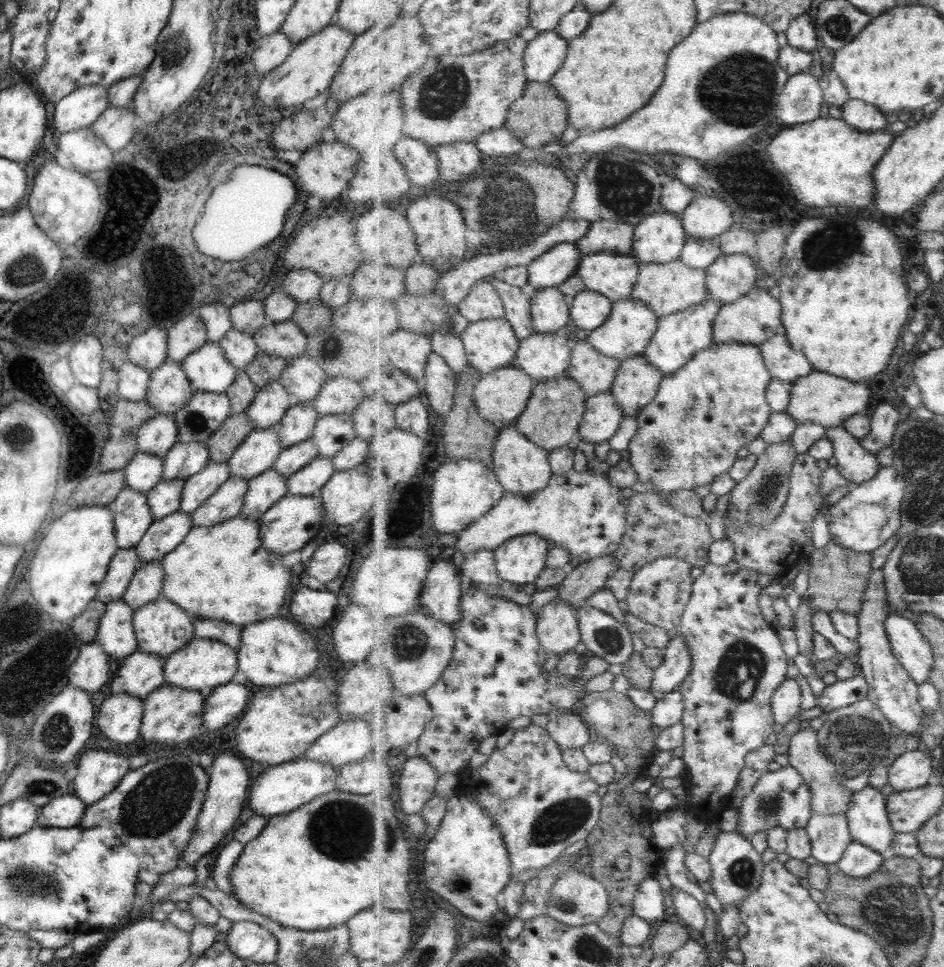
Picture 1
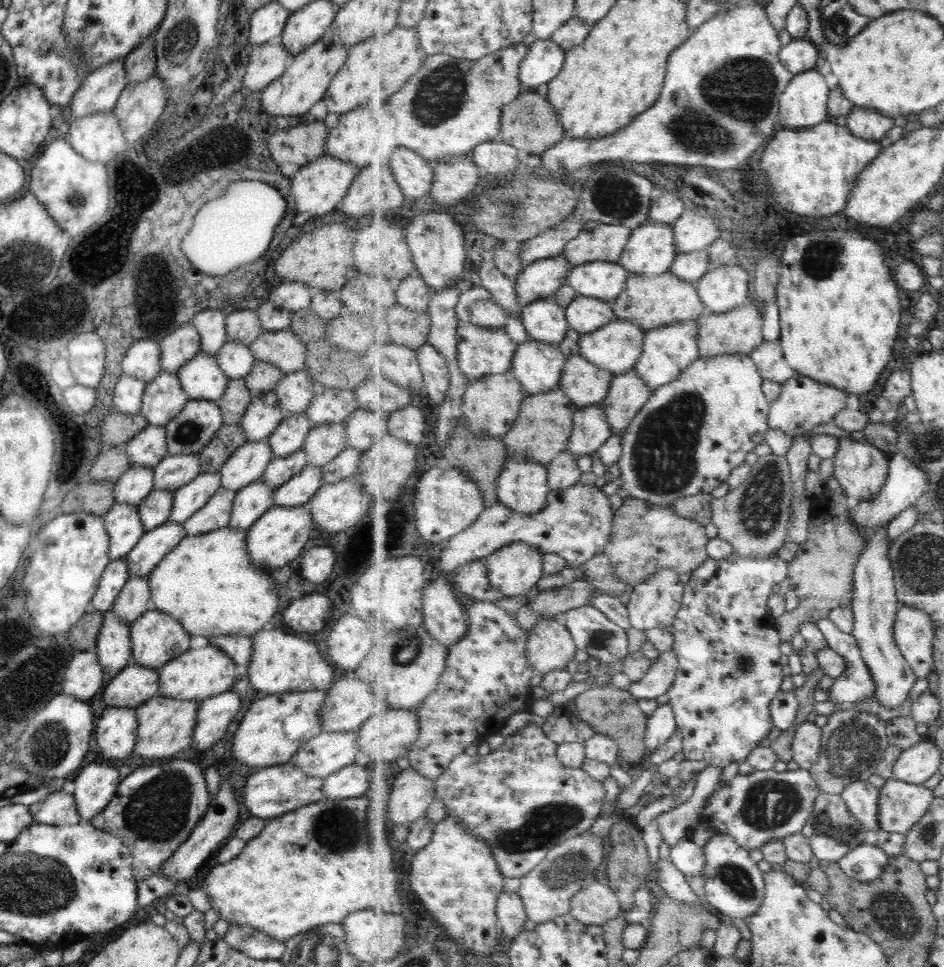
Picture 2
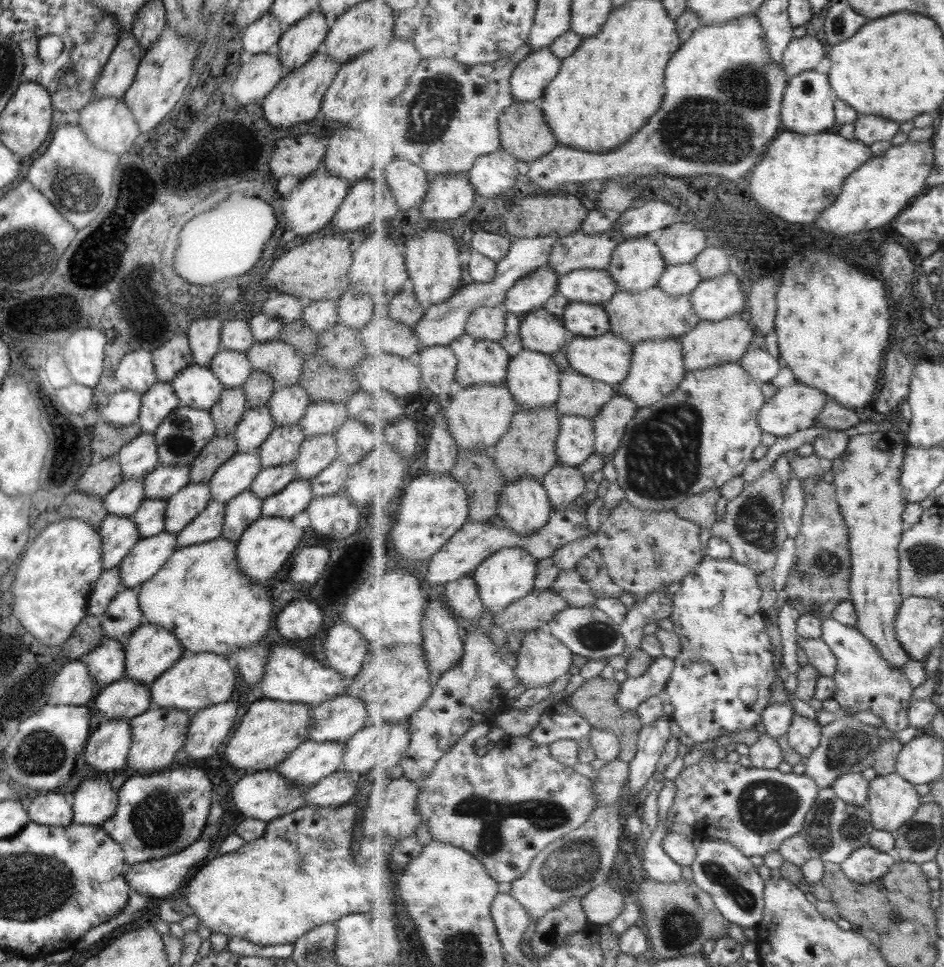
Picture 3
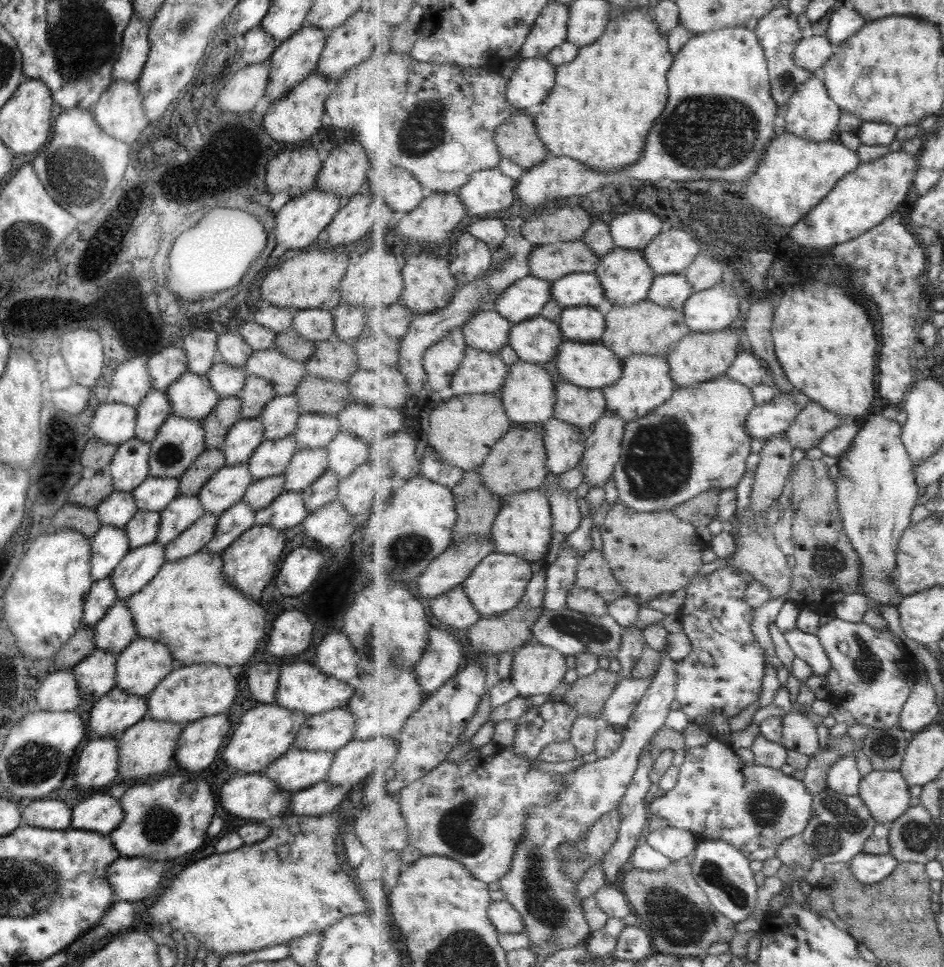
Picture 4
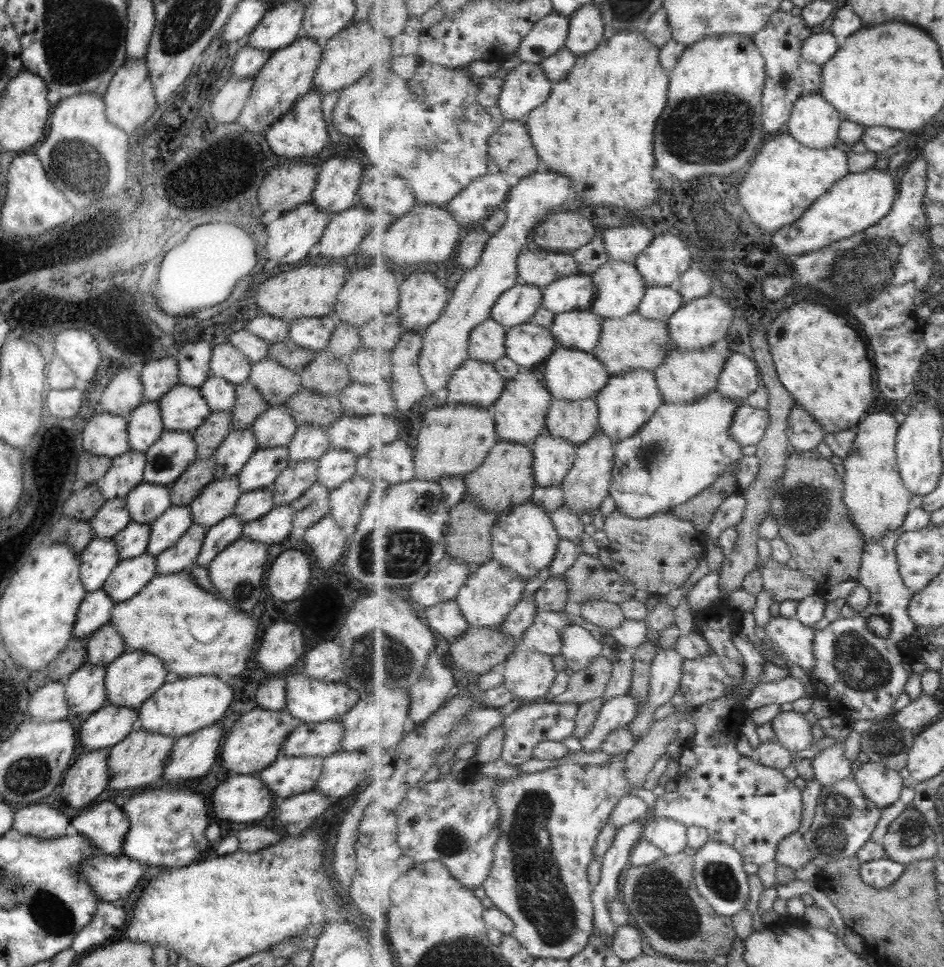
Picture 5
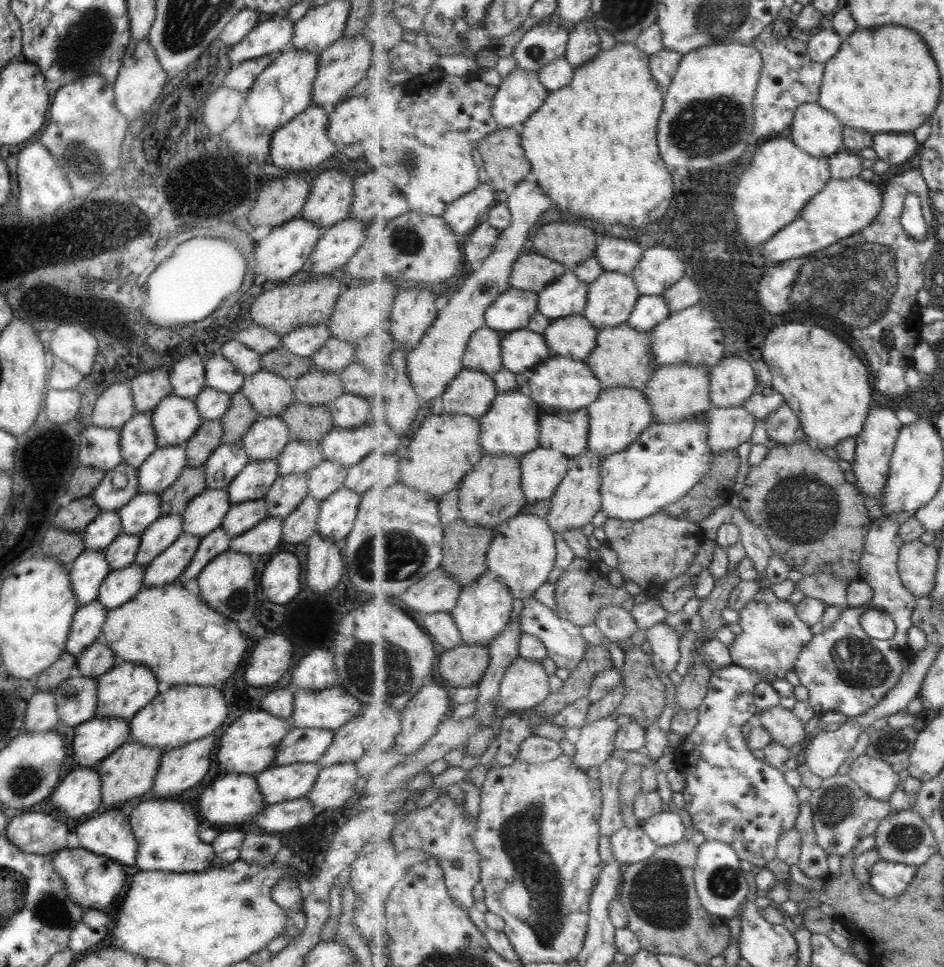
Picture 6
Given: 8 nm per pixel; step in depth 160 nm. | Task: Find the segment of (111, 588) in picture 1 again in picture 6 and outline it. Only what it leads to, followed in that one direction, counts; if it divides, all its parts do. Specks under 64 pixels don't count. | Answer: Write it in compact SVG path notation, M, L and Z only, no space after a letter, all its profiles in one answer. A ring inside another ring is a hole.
M97 600L76 607L68 639L65 640L64 651L77 656L91 643L99 640L106 611L106 608L103 608L103 605L99 604Z

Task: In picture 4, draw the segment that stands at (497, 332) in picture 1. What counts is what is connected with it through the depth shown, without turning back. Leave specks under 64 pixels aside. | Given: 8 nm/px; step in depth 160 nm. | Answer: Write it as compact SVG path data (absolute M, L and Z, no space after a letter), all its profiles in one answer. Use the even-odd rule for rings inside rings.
M468 346L464 361L456 370L452 382L454 395L494 394L501 396L510 367L501 355Z

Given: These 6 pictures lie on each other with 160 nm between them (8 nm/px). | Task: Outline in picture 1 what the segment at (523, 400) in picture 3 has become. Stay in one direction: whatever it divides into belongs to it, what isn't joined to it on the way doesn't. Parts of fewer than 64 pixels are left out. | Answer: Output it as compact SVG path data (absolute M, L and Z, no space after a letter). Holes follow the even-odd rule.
M564 331L556 333L534 332L520 339L516 365L535 382L567 374L572 365L572 342Z

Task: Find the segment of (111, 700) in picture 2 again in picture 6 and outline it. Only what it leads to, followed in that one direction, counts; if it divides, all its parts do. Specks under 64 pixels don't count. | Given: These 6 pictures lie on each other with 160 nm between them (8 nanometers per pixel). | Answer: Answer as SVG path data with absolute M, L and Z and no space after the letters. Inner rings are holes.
M117 717L90 718L88 721L81 722L73 727L73 739L71 741L72 753L68 761L72 767L87 767L88 769L97 766L97 763L111 754L118 746L121 746L126 740L130 739L130 726L128 721Z

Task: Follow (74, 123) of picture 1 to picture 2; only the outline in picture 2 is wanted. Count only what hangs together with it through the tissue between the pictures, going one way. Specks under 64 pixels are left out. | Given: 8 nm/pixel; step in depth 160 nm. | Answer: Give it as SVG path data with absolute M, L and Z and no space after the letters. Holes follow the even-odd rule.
M118 58L97 67L82 78L68 104L72 118L112 110L119 94L127 85L122 62L123 58Z

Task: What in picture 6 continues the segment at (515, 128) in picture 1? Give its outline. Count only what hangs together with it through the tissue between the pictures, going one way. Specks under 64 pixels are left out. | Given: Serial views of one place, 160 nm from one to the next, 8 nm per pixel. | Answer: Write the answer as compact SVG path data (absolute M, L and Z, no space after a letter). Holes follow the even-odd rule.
M500 127L495 133L480 140L479 152L484 162L488 180L496 190L510 194L521 180L532 174L532 163L526 157L521 133L514 128Z

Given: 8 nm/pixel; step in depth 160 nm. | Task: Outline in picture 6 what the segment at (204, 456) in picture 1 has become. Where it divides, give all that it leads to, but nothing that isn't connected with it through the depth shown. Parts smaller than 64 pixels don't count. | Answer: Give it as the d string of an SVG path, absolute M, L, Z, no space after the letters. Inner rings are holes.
M136 493L118 511L121 533L140 535L151 522L161 515L158 495Z

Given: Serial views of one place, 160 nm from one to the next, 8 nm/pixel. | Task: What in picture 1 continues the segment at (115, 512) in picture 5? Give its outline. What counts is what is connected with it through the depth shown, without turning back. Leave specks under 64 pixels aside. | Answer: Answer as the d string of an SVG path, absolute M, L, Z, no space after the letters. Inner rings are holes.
M136 452L132 460L122 469L124 484L135 492L147 493L157 482L163 473L163 459Z

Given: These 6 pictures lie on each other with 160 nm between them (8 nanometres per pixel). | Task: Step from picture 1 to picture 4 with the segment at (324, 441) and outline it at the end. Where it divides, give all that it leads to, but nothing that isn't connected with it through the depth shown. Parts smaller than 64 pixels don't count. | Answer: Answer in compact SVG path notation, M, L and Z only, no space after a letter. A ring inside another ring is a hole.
M325 448L298 449L283 472L285 477L283 490L300 493L303 488L315 482L325 472L327 466Z

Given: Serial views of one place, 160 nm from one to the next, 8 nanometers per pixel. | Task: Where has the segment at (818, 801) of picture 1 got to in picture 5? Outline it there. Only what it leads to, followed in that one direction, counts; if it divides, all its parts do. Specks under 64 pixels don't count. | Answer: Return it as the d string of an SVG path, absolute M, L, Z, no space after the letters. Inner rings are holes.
M793 710L779 712L771 724L776 732L776 740L792 752L807 750L813 744L813 732L809 720L803 713Z

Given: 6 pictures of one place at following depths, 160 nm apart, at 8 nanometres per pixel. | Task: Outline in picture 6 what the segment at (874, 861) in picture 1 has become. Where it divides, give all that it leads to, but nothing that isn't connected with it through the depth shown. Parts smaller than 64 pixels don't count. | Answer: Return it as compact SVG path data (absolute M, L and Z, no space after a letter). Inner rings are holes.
M877 861L872 868L872 887L887 898L904 895L909 885L915 881L917 866L898 862Z

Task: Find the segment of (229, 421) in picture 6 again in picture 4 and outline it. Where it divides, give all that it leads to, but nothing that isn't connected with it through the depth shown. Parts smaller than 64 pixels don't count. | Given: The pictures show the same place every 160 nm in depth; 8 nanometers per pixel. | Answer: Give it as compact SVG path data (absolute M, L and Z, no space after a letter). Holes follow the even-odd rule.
M247 374L243 388L239 391L240 416L243 419L257 419L262 408L276 394L273 387L262 378Z

